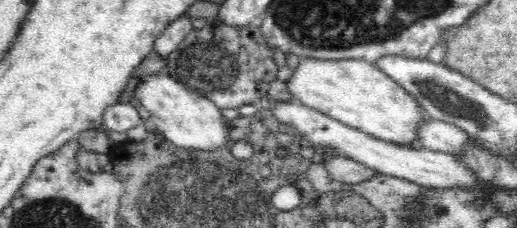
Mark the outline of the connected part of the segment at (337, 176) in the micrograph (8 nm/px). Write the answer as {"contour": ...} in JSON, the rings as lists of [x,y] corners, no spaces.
{"contour":[[[343,156],[325,159],[324,166],[331,179],[347,184],[358,184],[379,174],[377,170],[371,169],[363,163]]]}

